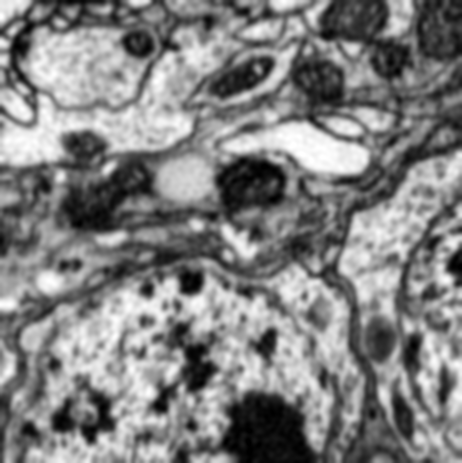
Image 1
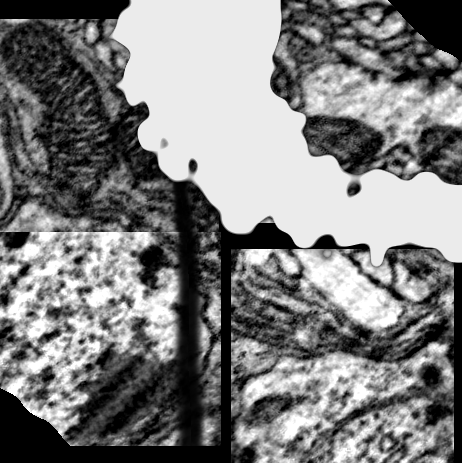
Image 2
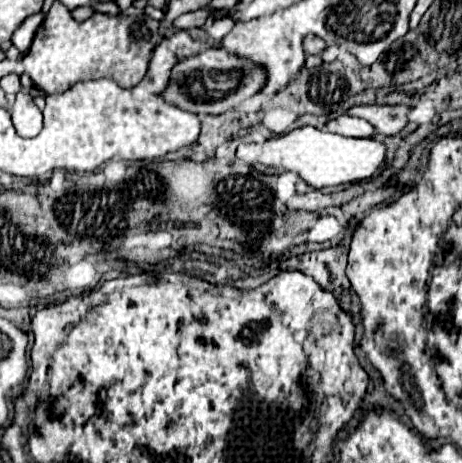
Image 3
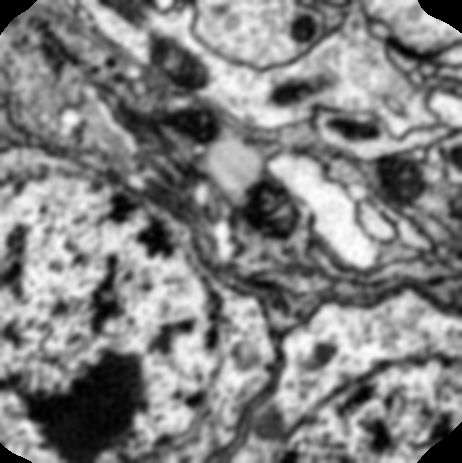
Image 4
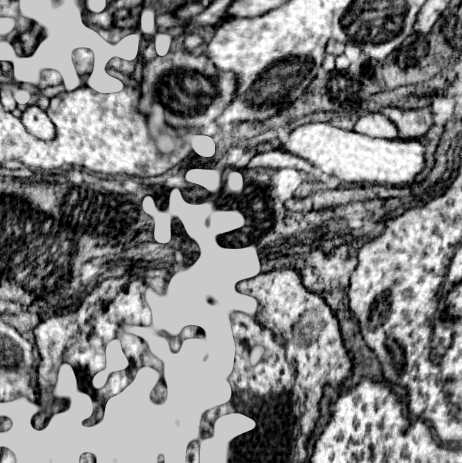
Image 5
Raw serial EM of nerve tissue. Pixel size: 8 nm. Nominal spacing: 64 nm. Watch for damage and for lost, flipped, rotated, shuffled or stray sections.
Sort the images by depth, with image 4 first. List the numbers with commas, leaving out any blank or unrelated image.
4, 1, 3, 5, 2

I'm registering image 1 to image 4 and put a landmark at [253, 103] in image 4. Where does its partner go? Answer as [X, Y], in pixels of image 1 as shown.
[154, 127]

